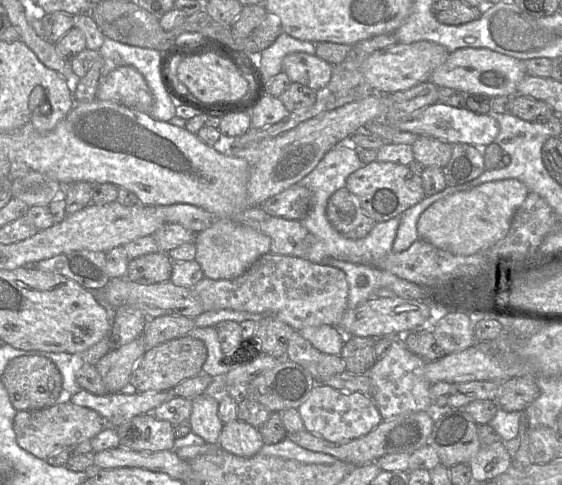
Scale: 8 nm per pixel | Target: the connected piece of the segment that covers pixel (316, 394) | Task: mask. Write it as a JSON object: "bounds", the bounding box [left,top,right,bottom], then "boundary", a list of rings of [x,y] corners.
{"bounds":[297,383,383,443],"boundary":[[[316,383],[307,399],[297,408],[305,430],[332,443],[345,443],[376,428],[383,418],[373,400],[360,392],[342,391]]]}

